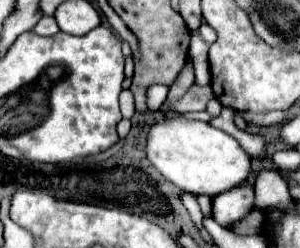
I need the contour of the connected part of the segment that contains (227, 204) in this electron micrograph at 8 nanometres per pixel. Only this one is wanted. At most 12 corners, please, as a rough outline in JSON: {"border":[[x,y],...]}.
{"border":[[251,184],[213,198],[213,218],[231,228],[255,210]]}

